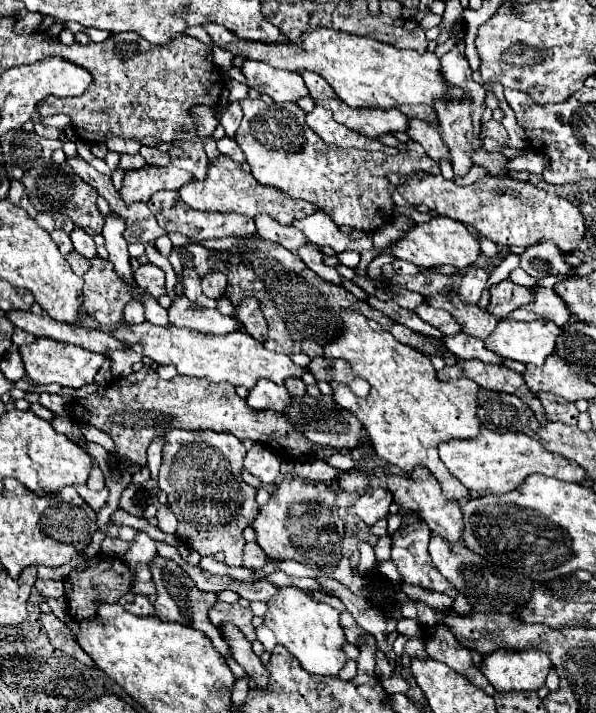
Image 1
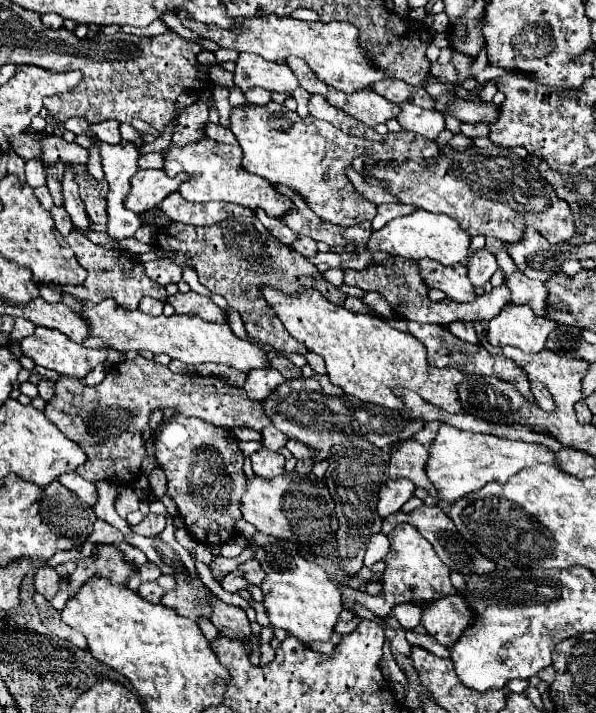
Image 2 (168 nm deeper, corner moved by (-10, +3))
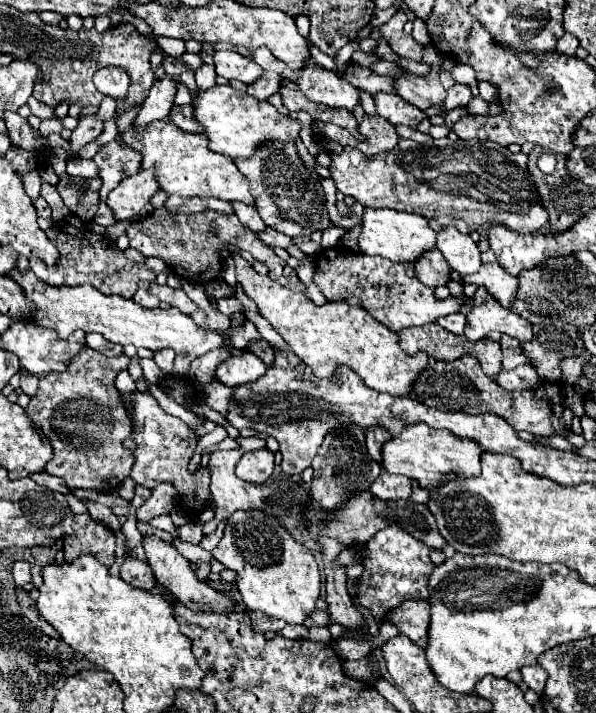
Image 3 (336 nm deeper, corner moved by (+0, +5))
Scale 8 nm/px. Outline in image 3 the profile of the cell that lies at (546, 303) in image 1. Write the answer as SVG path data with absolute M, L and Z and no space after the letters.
M491 249L481 253L481 269L473 275L461 277L461 283L475 283L479 287L485 287L503 307L509 307L515 293L517 293L517 277L505 273L501 265L497 263L497 257Z

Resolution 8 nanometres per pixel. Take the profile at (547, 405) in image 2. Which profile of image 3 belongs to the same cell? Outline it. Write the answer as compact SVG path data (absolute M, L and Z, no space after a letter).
M519 365L511 371L501 369L497 375L497 383L507 389L507 391L515 391L515 389L531 389L535 385L535 369L531 365Z

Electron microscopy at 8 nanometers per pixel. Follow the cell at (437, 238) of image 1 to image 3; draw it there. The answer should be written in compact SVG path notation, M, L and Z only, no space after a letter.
M365 209L361 217L359 247L365 255L379 255L389 261L415 261L421 253L435 245L435 231L427 219L395 209Z

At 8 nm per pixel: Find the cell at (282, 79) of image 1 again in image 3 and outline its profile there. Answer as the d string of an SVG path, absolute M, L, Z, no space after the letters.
M215 51L213 53L213 65L219 77L231 81L237 79L241 83L253 83L257 77L261 77L263 69L253 61L247 59L235 51Z

